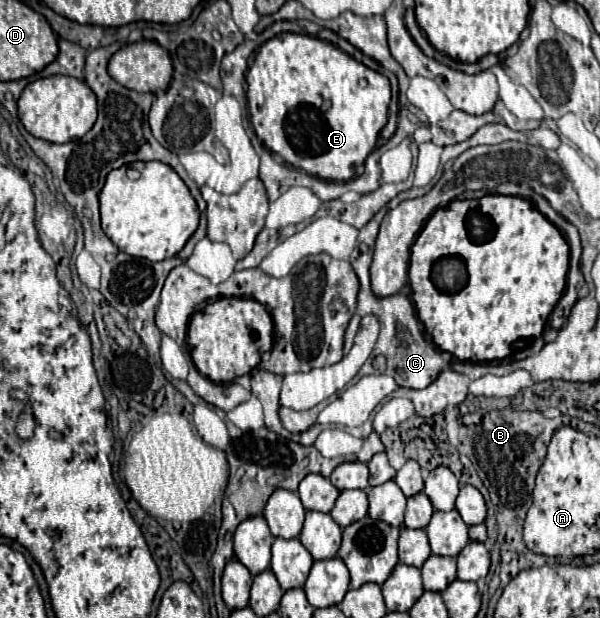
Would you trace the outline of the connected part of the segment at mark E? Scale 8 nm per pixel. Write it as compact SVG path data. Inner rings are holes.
M279 33L275 35L273 39L269 39L257 53L253 65L249 67L247 71L247 105L249 105L249 115L251 115L251 123L255 127L255 133L257 137L263 141L263 145L271 151L271 153L277 153L283 157L285 163L297 167L297 169L303 169L305 173L309 175L315 175L319 179L329 179L329 181L349 181L357 175L357 169L365 163L367 155L375 149L377 145L377 139L379 139L379 133L381 129L385 127L387 123L387 109L389 109L389 101L391 101L391 85L389 85L389 79L369 67L365 67L363 63L355 61L353 57L349 57L347 53L343 53L339 47L327 43L327 41L321 41L321 39L315 39L315 37L309 37L309 35L301 35L301 33ZM329 99L331 101L331 107L329 111L323 111L321 105L323 101Z

